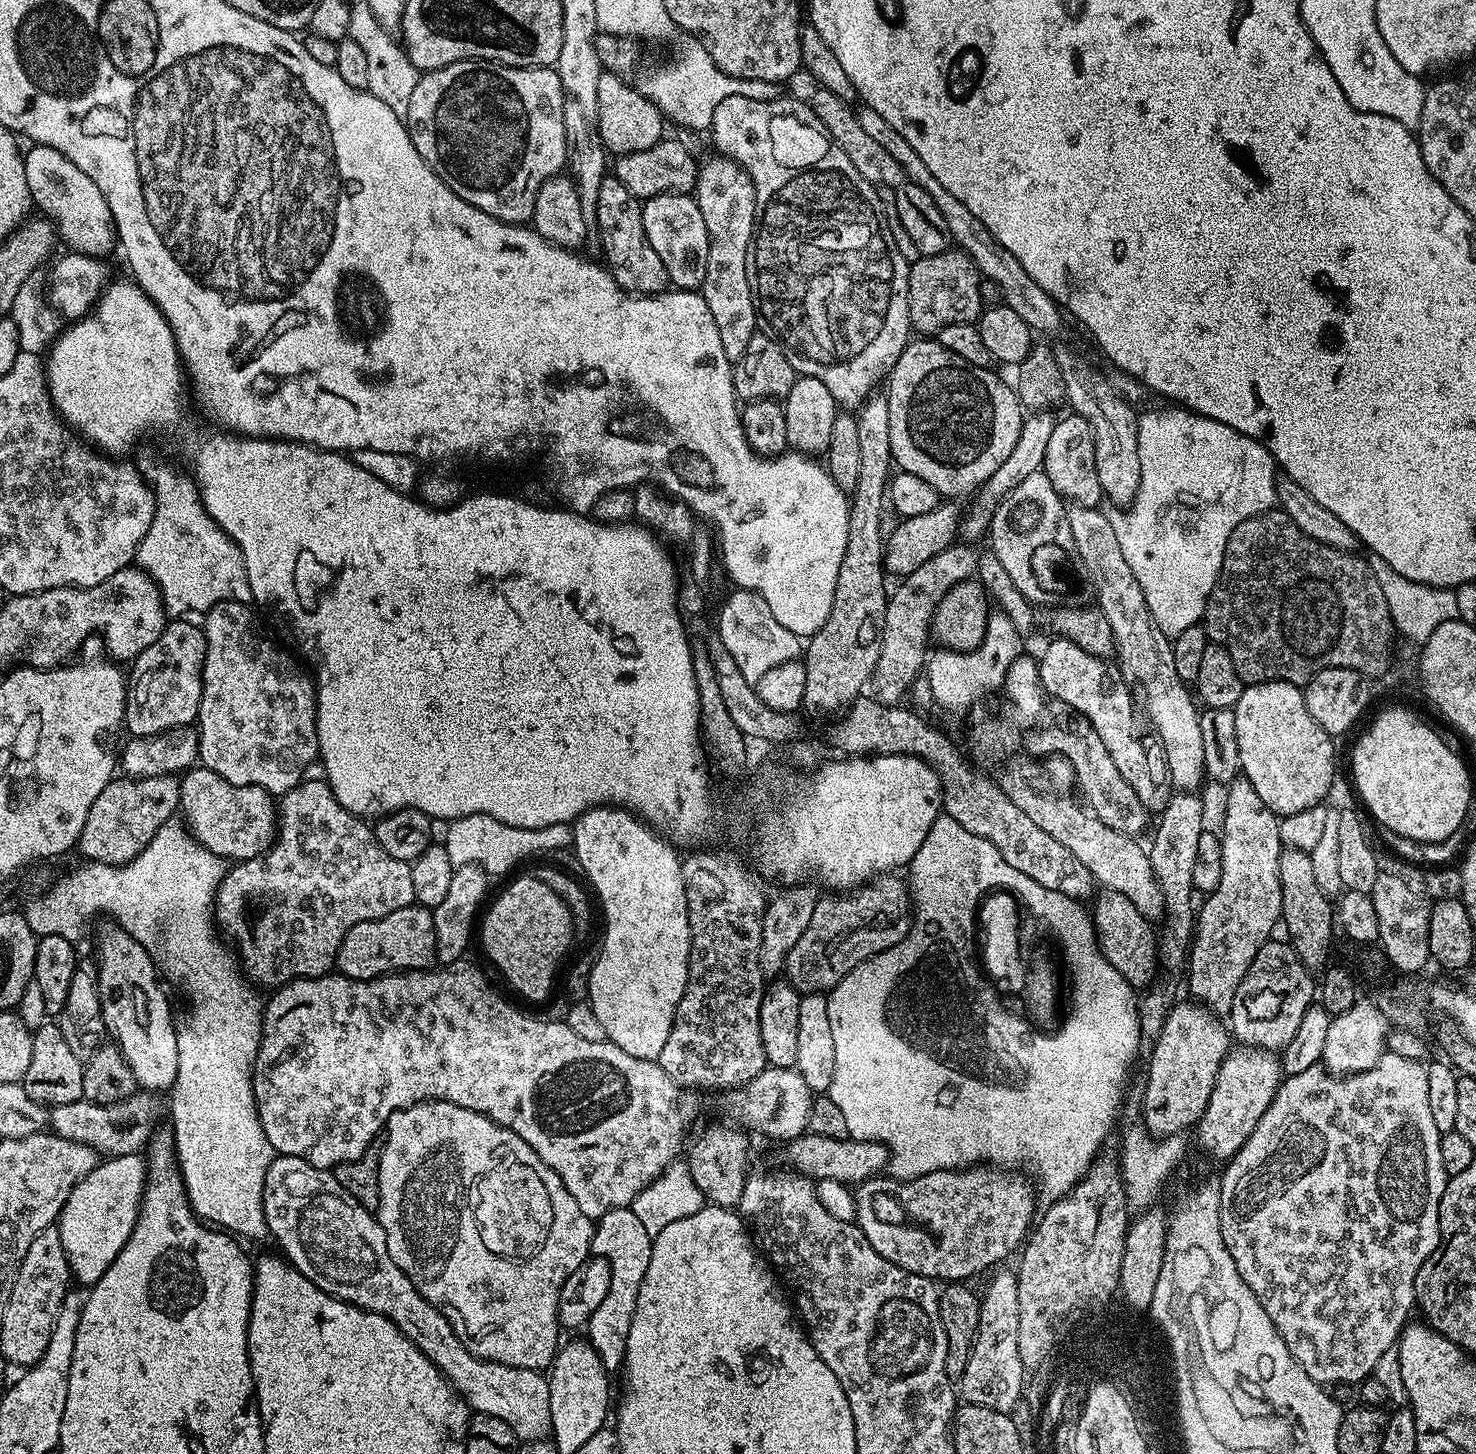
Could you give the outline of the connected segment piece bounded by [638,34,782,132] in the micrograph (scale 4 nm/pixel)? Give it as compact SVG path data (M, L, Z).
M687 34L679 37L676 57L665 62L661 68L648 72L638 80L638 87L647 100L654 102L665 121L681 124L684 128L693 128L700 132L711 129L714 110L718 102L727 96L745 96L755 100L775 100L781 95L780 84L771 84L765 80L739 80L737 76L727 76L710 58L710 54L700 45L695 36Z

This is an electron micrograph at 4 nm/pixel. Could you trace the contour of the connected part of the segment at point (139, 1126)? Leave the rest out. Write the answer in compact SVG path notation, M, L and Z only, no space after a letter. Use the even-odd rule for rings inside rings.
M138 1090L130 1098L113 1104L95 1104L89 1100L55 1105L50 1112L50 1128L70 1142L82 1142L104 1158L137 1155L157 1131L160 1120L159 1095Z

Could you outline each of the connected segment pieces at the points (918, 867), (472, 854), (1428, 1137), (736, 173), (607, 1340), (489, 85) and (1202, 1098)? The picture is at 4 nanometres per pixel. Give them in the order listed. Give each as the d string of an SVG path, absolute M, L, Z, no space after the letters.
M946 814L936 817L924 841L918 846L912 863L907 865L906 872L909 872L909 876L906 876L906 887L914 909L908 933L904 935L902 942L890 946L877 956L871 956L869 960L861 960L860 965L848 972L846 978L842 978L842 982L838 982L828 996L830 1031L834 1034L834 1082L830 1082L826 1095L846 1117L846 1130L851 1139L877 1140L879 1144L886 1145L891 1153L886 1172L891 1179L913 1180L922 1174L938 1170L971 1168L987 1162L1004 1170L1023 1169L1034 1181L1039 1203L1041 1200L1041 1205L1053 1204L1054 1201L1061 1200L1088 1172L1088 1167L1103 1149L1100 1147L1103 1146L1104 1139L1111 1134L1112 1127L1116 1124L1116 1107L1124 1100L1124 1079L1140 1052L1142 1034L1139 1030L1139 1015L1132 1020L1128 1020L1128 1016L1124 1016L1124 1020L1108 1020L1108 1024L1112 1024L1112 1032L1076 1032L1080 1024L1072 1024L1072 1028L1068 1028L1068 1040L1055 1040L1047 1031L1044 1033L1044 1030L1033 1027L1023 1015L1015 1016L1010 1009L1004 1008L1003 1002L996 997L996 988L981 971L982 965L978 959L977 907L989 890L1007 890L1023 901L1027 896L1032 896L1032 892L1040 896L1040 892L1046 892L1046 886L1038 886L1034 878L1026 878L1022 870L1014 870L1014 866L1010 866L1010 862L1006 862L1006 858L998 854L993 844L986 842L986 838L978 838L978 834L970 834L970 830L962 830L962 826L954 822L954 818Z
M470 814L451 821L442 837L446 854L450 854L450 862L454 866L461 864L477 864L489 877L504 876L519 860L528 860L539 852L556 852L559 848L568 848L572 843L572 829L567 824L542 826L541 828L519 828L506 826L506 822L498 822L498 818L490 818L486 814Z
M1385 1054L1370 1071L1351 1077L1345 1088L1340 1085L1343 1083L1339 1079L1329 1079L1324 1096L1316 1096L1316 1068L1302 1070L1302 1074L1284 1076L1268 1109L1258 1118L1244 1145L1223 1165L1224 1177L1218 1180L1222 1242L1226 1242L1226 1250L1230 1250L1230 1258L1234 1258L1234 1266L1242 1282L1246 1282L1246 1286L1254 1290L1258 1302L1262 1302L1262 1310L1270 1314L1270 1322L1274 1322L1278 1334L1282 1334L1282 1342L1286 1342L1298 1366L1302 1366L1314 1382L1325 1386L1359 1385L1360 1381L1369 1379L1375 1373L1378 1358L1393 1351L1409 1319L1408 1311L1413 1311L1416 1303L1414 1282L1418 1278L1418 1270L1440 1241L1440 1203L1449 1176L1442 1166L1442 1133L1438 1126L1434 1126L1434 1118L1430 1115L1424 1069L1425 1065L1419 1060Z
M712 154L709 160L699 161L694 195L698 202L698 210L702 210L702 219L706 221L706 234L710 242L710 250L706 254L706 278L702 289L702 302L708 307L709 317L716 327L716 336L722 338L722 350L726 350L726 358L734 362L742 358L750 338L758 332L756 307L746 278L746 254L752 241L752 231L756 229L754 184L750 182L746 170L739 164L729 160L727 156Z
M632 1207L615 1208L602 1214L592 1230L593 1257L604 1257L610 1264L610 1290L599 1303L586 1325L586 1340L592 1344L602 1366L609 1374L619 1373L624 1366L626 1338L630 1334L630 1322L634 1322L634 1310L642 1278L646 1278L646 1266L650 1266L650 1250L653 1233L648 1231Z
M456 60L450 66L439 68L433 72L424 72L420 81L414 87L414 94L410 97L409 114L407 118L408 136L414 142L418 154L432 167L432 172L458 194L470 206L478 206L486 214L490 214L495 220L503 224L527 225L534 214L534 202L538 190L552 176L559 176L565 171L568 159L566 158L566 130L562 126L562 114L566 97L564 87L558 78L555 67L551 68L508 68L504 64L494 64L482 60Z
M1199 1002L1187 1003L1173 1003L1172 1008L1166 1014L1166 1022L1162 1022L1162 1030L1154 1038L1153 1044L1156 1045L1153 1046L1152 1057L1148 1060L1148 1081L1144 1084L1144 1121L1142 1124L1156 1138L1174 1136L1181 1133L1182 1128L1191 1129L1195 1125L1210 1102L1216 1075L1230 1051L1230 1043L1228 1044L1230 1032L1225 1021Z

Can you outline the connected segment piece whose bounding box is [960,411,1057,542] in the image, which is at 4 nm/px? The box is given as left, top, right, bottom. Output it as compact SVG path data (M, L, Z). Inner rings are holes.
M1051 411L1047 412L1028 412L1022 422L1022 430L1018 434L1018 442L1014 442L1014 450L1010 450L1006 462L1002 462L1002 466L998 466L998 470L994 470L994 474L990 474L990 478L979 490L971 497L972 505L966 508L960 522L960 532L965 541L974 542L972 540L980 540L989 535L992 519L996 513L996 508L1000 501L1006 498L1006 494L1010 494L1010 490L1014 490L1014 486L1020 485L1030 474L1041 471L1046 458L1046 446L1048 445L1050 434L1054 430L1057 417Z

